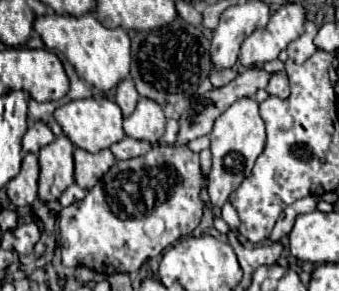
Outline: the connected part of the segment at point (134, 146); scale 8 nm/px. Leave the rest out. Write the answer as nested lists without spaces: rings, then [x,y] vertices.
[[[124,137],[120,143],[114,143],[110,147],[110,151],[114,153],[116,159],[132,159],[132,157],[146,155],[150,151],[150,143],[142,143],[140,139]]]

